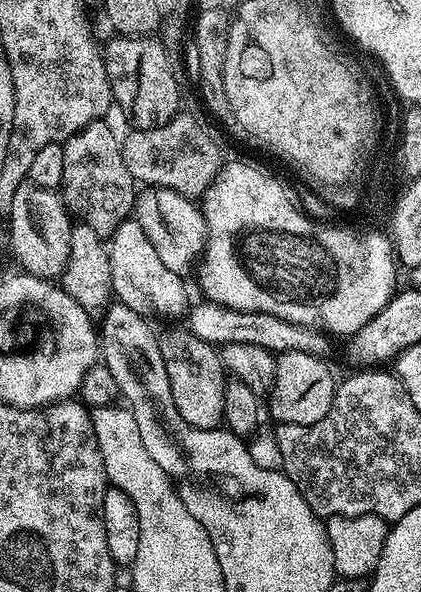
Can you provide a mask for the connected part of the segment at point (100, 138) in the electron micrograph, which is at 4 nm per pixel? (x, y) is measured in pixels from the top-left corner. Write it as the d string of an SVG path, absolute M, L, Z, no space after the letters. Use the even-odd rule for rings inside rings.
M106 118L95 119L63 144L65 177L61 188L64 207L78 222L89 225L97 234L110 237L132 214L137 184L125 169L120 136L115 136Z

